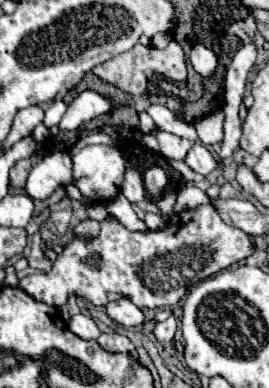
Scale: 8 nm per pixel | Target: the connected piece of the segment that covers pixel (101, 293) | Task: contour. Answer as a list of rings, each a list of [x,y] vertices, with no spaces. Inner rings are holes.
[[[213,205],[183,209],[171,215],[167,227],[159,231],[129,231],[115,217],[107,217],[99,223],[99,237],[69,241],[49,273],[27,275],[19,287],[53,307],[63,307],[69,295],[81,295],[102,306],[115,301],[117,295],[131,299],[139,309],[155,309],[175,305],[191,285],[247,259],[253,251],[249,235],[227,225]]]

